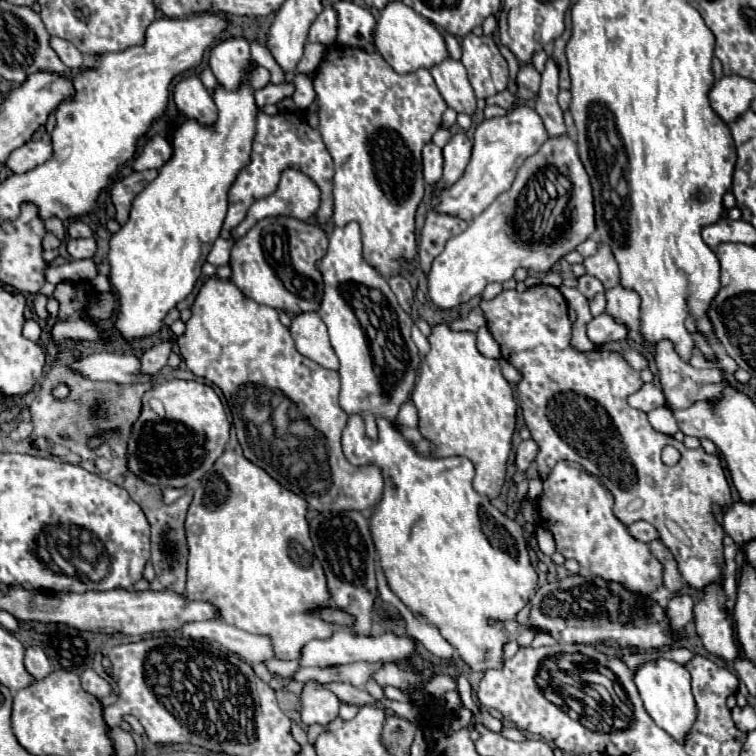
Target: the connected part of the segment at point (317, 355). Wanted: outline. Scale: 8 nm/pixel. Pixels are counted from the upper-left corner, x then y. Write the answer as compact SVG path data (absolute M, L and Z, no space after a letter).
M301 313L293 319L291 327L291 337L295 341L297 351L315 361L317 365L325 367L325 369L339 369L339 361L337 355L329 343L329 335L327 335L327 327L321 321L321 317L317 313Z

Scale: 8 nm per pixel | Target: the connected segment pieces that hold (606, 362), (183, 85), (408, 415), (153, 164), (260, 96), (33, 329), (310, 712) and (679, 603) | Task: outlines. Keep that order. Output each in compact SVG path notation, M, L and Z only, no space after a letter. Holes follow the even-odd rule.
M533 285L525 293L503 291L491 301L481 301L481 309L485 313L487 327L493 339L501 347L501 355L521 373L521 381L517 383L517 397L531 437L539 443L539 455L535 459L539 477L547 477L557 461L575 461L583 465L589 473L597 475L599 481L613 493L613 513L625 527L635 521L647 521L659 531L661 541L675 555L679 571L691 589L703 591L703 587L711 583L723 585L725 533L713 515L713 505L719 505L721 511L725 511L733 505L733 499L723 471L721 455L709 455L703 451L703 447L687 449L671 435L655 431L643 411L629 407L627 397L635 393L643 385L643 381L639 377L639 371L631 369L619 353L621 349L629 349L627 341L603 345L601 349L591 353L575 351L569 345L571 321L567 317L567 303L559 289L551 285ZM665 445L673 445L681 451L681 461L675 467L667 467L661 461L661 451Z
M191 75L191 77L181 79L175 85L173 95L175 95L175 103L177 103L179 111L187 119L195 119L205 127L209 127L209 125L213 125L217 121L217 109L215 109L213 97L203 87L199 77Z
M411 401L401 405L401 411L397 415L397 423L407 425L407 427L417 427L417 423L419 423L417 421L417 409L415 409L415 405Z
M155 135L155 137L151 137L151 139L145 143L141 155L139 155L139 157L135 159L135 163L133 163L133 169L135 169L135 171L159 169L159 167L163 167L163 165L171 159L171 155L173 155L173 145L171 145L167 139Z
M269 83L267 87L263 87L255 93L255 105L261 111L267 103L277 103L283 97L289 97L289 95L293 95L293 83L289 83L289 85L287 83L281 83L281 85L271 85Z
M29 319L29 321L23 325L23 335L25 335L27 339L31 339L31 341L39 341L39 337L41 337L41 327L39 327L39 323L37 323L35 319Z
M309 681L309 683L305 683L301 705L303 705L303 711L301 711L303 723L327 725L327 723L335 721L341 703L329 689L321 687L317 681Z
M675 595L667 605L667 617L671 617L671 629L685 629L693 621L693 599L689 595Z

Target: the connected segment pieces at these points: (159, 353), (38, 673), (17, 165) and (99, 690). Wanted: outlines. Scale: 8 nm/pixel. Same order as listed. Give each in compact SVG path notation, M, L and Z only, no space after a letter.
M161 339L155 341L153 347L149 347L143 355L141 355L141 371L149 373L149 375L157 375L165 365L167 365L167 357L173 349L173 339Z
M29 647L25 651L25 667L27 671L35 677L35 679L43 679L47 677L53 669L51 669L51 663L47 659L47 655L43 653L41 647Z
M27 141L25 145L21 145L19 149L15 149L9 159L7 159L7 167L13 173L27 173L31 169L35 169L35 165L43 165L43 161L51 159L53 149L49 143L45 141Z
M87 669L83 675L81 675L81 685L83 685L83 689L87 691L87 693L91 693L91 695L95 695L95 697L107 697L107 695L111 695L111 685L101 677L101 675L97 675L93 669Z

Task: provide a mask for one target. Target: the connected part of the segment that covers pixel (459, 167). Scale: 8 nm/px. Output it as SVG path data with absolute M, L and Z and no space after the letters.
M455 133L449 143L443 147L443 181L453 185L465 171L465 165L471 157L471 141L465 133Z

